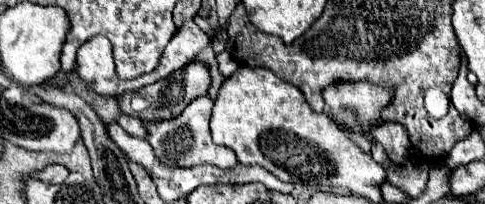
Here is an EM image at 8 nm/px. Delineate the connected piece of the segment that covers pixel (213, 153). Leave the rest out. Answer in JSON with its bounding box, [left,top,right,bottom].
[143,97,237,167]

